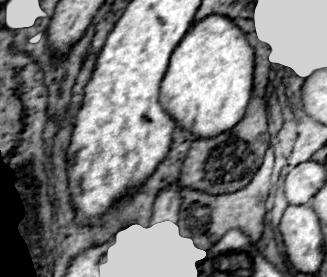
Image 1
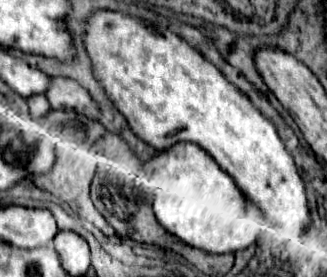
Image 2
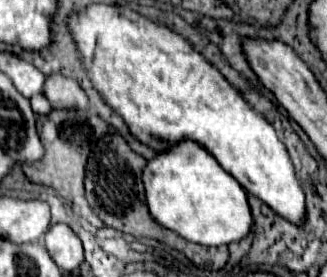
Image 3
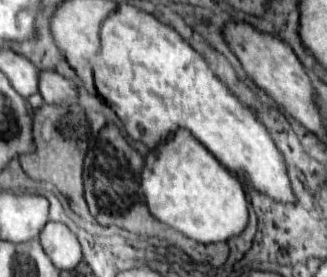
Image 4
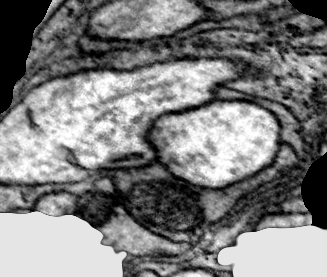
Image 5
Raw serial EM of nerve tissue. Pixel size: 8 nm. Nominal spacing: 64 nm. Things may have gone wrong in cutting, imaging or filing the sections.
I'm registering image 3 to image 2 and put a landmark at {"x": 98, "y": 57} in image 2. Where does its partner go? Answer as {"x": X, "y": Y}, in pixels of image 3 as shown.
{"x": 103, "y": 60}

